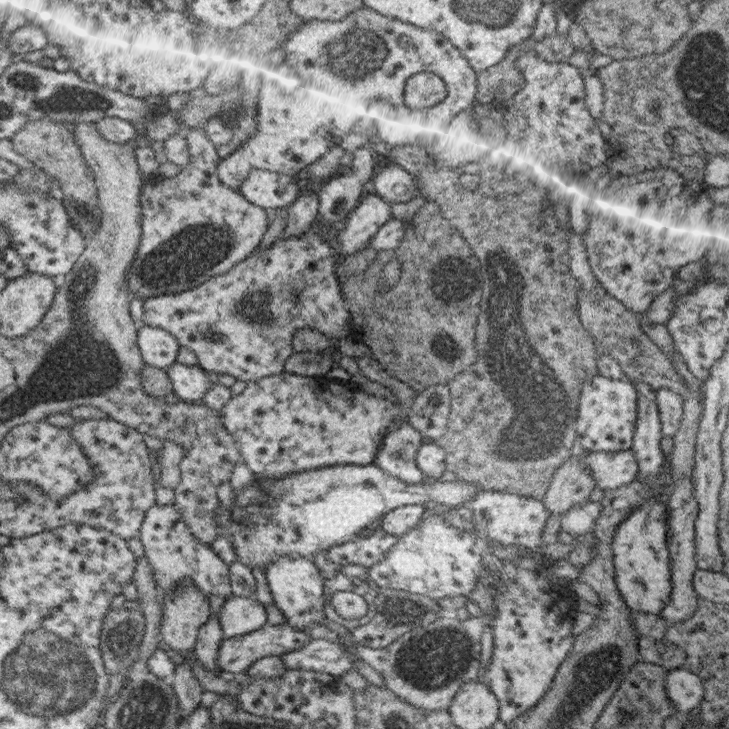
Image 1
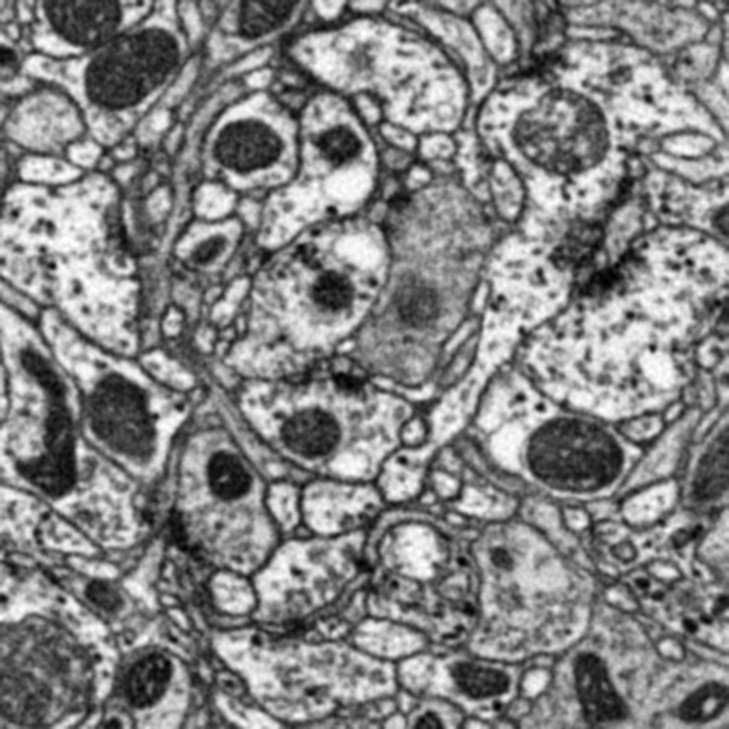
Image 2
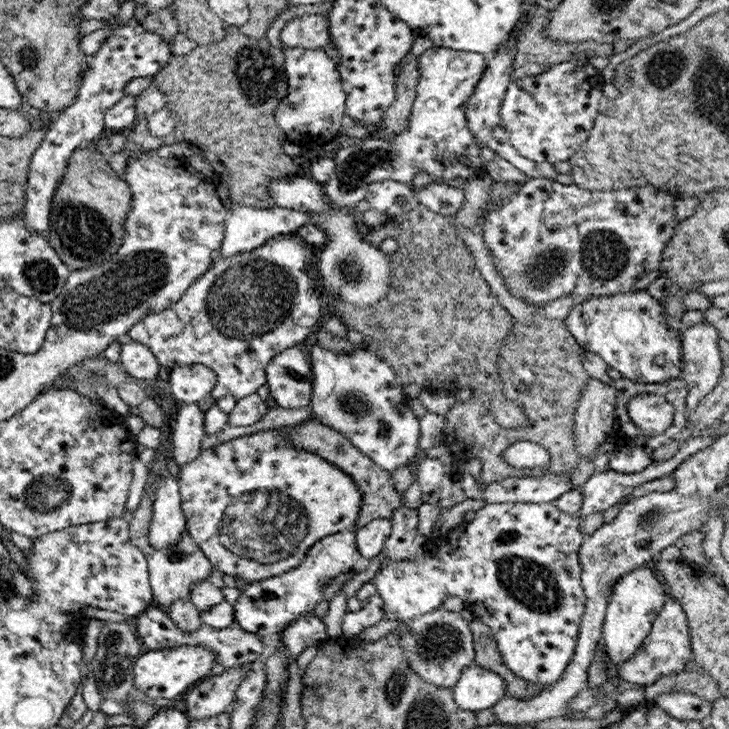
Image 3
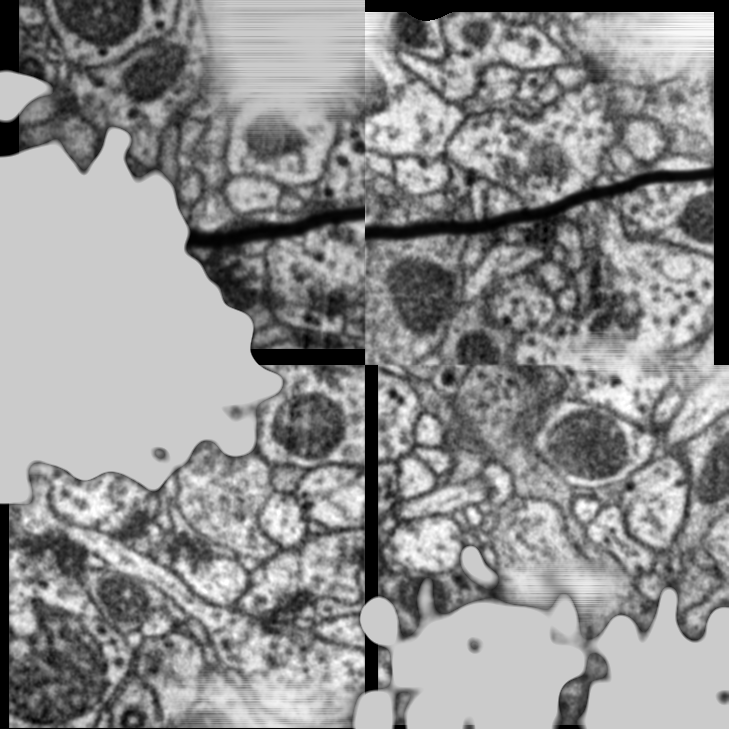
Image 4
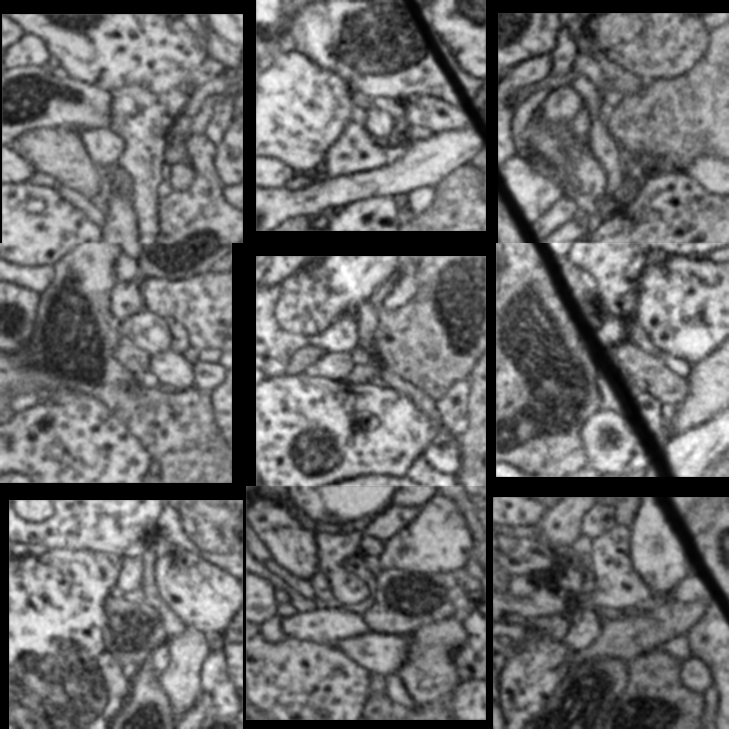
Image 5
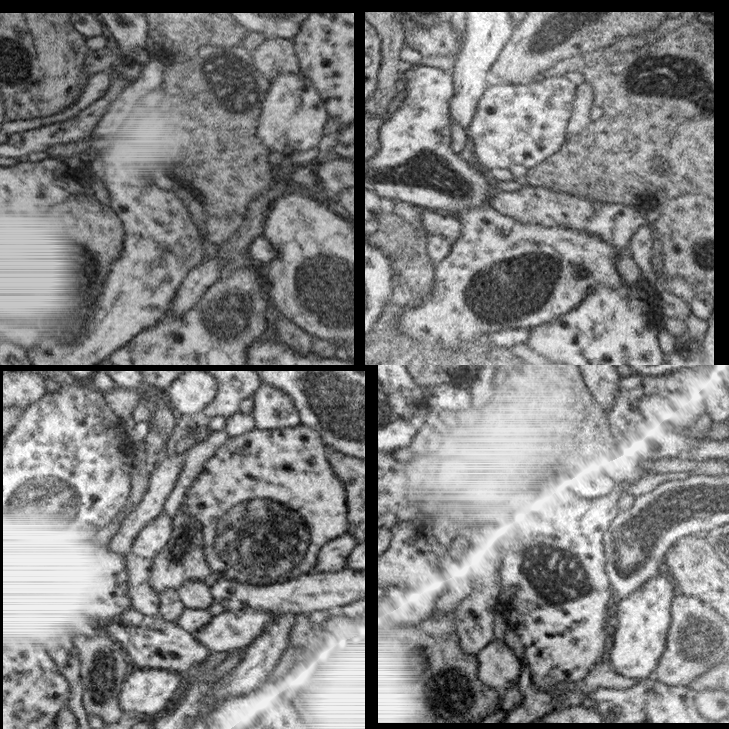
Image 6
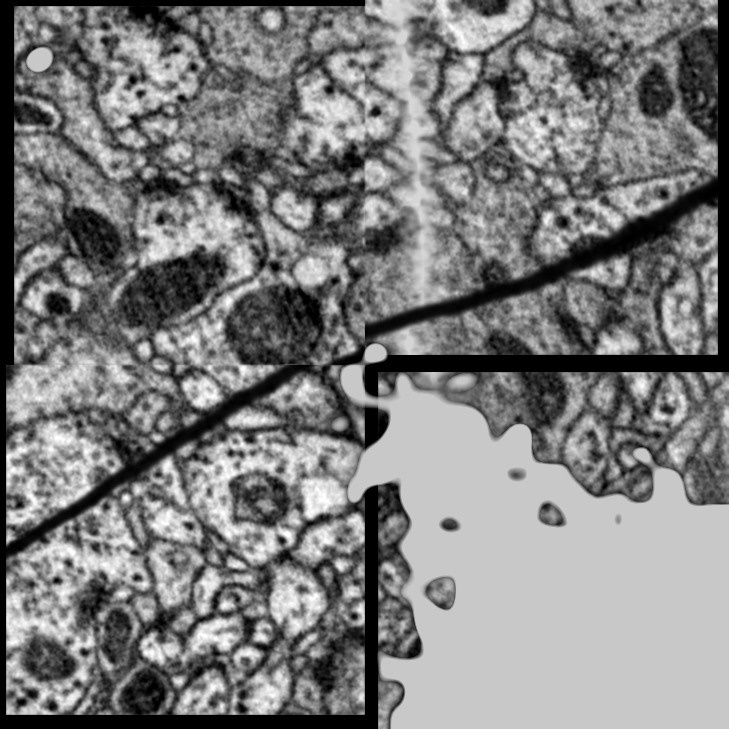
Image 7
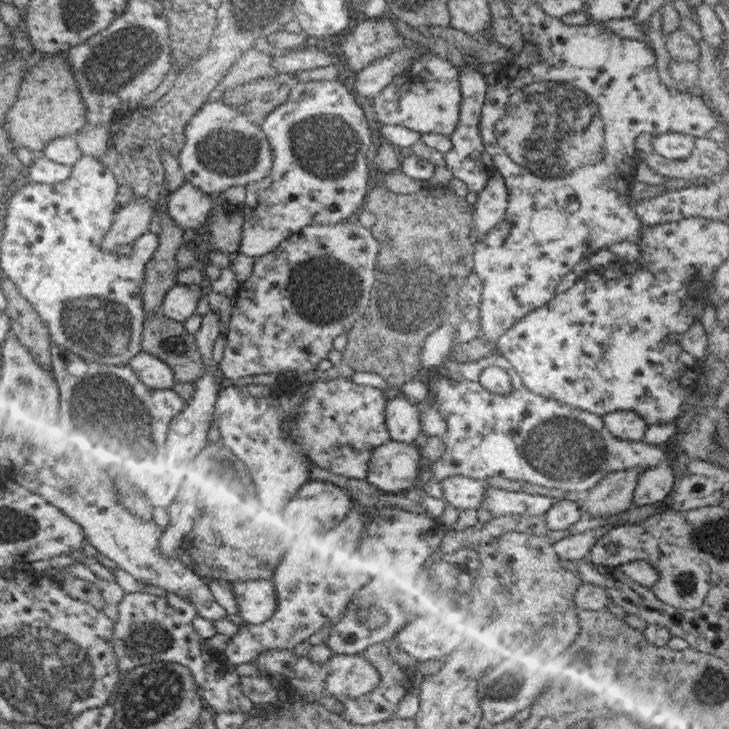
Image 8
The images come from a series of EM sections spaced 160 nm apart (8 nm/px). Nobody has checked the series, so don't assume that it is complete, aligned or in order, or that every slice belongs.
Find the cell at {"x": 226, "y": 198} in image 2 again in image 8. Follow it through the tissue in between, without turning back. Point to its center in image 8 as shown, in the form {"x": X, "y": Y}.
{"x": 188, "y": 207}

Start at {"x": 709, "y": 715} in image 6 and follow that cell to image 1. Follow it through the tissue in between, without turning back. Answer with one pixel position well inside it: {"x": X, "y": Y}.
{"x": 684, "y": 688}

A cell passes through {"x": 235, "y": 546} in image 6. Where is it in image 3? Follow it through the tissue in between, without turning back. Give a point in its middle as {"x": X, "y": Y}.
{"x": 255, "y": 506}

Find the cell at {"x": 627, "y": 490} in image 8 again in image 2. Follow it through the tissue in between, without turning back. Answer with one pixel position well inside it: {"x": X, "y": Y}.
{"x": 661, "y": 459}

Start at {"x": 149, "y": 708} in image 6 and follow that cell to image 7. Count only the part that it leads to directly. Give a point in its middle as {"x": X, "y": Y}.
{"x": 161, "y": 649}

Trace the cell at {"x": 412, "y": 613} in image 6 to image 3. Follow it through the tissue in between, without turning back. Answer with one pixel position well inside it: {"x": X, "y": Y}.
{"x": 516, "y": 567}

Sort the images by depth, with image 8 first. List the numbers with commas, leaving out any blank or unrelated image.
8, 2, 4, 5, 1, 7, 3, 6

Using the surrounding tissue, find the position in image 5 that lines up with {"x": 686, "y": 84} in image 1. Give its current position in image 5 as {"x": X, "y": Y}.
{"x": 700, "y": 100}

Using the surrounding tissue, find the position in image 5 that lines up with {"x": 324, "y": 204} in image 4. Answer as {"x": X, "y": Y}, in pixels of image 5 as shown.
{"x": 322, "y": 185}

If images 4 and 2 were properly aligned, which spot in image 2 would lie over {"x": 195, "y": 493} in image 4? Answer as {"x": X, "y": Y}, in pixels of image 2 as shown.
{"x": 187, "y": 504}

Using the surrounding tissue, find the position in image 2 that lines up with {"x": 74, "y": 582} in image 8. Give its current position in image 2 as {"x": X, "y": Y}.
{"x": 65, "y": 578}

